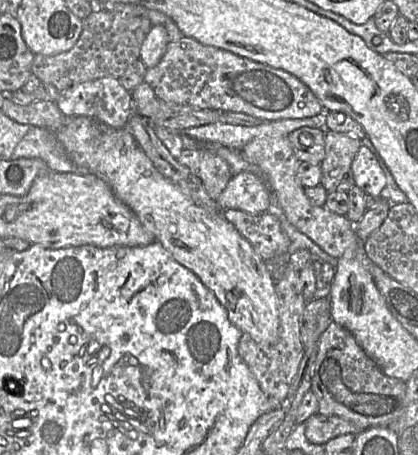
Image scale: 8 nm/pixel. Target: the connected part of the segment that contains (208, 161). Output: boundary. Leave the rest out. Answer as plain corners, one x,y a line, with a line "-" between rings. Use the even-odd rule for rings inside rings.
205,148
184,149
178,161
202,181
208,195
216,201
233,177
228,163

